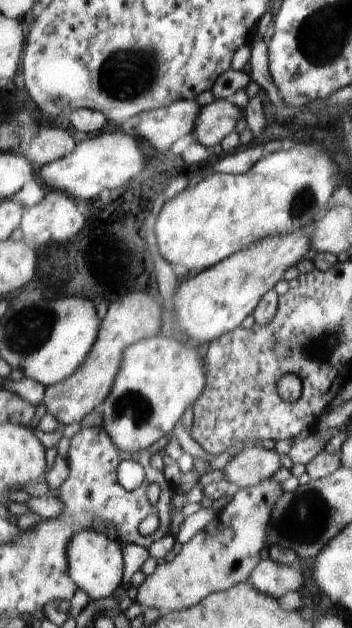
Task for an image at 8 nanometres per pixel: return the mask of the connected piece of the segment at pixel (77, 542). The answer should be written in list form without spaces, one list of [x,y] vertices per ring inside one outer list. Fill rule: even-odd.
[[[81,529],[70,540],[68,550],[70,577],[78,586],[79,593],[85,592],[91,600],[99,600],[111,596],[111,590],[119,586],[123,572],[123,556],[121,548],[115,540],[93,529]]]

